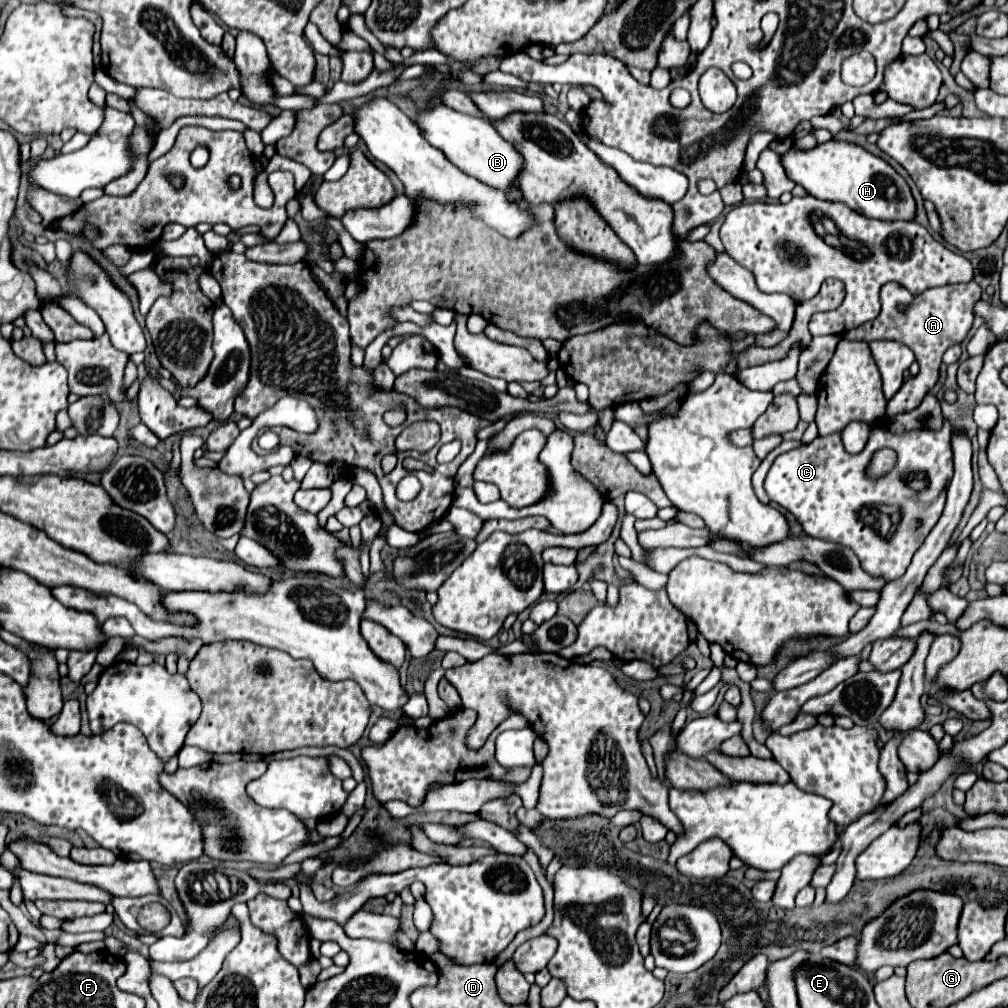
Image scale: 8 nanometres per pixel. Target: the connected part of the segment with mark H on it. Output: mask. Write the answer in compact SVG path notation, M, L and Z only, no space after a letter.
M830 140L818 144L816 150L788 150L782 156L782 162L786 174L818 200L842 202L858 214L874 220L912 222L916 218L916 200L906 180L888 162L856 144Z

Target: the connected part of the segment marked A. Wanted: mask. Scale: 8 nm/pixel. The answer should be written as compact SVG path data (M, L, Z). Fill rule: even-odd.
M888 282L880 290L880 316L872 322L866 322L864 326L852 328L850 332L844 334L848 340L864 340L864 342L894 340L894 342L906 344L916 354L920 372L916 378L906 380L902 384L902 388L896 392L896 396L888 402L888 416L914 410L916 406L920 406L920 402L928 394L928 390L932 386L936 386L936 382L940 378L942 356L950 346L962 344L964 338L968 336L972 322L974 322L974 306L980 300L980 294L982 294L982 288L976 282L968 282L968 284L948 284L948 286L932 288L914 298L904 286L896 284L896 282ZM902 302L908 304L908 310L904 314L896 310L896 304L902 304Z

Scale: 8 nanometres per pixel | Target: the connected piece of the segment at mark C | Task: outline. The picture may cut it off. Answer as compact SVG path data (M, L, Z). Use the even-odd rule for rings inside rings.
M946 422L938 432L916 430L906 436L892 434L882 424L874 424L868 444L860 454L844 452L840 434L830 434L824 438L818 436L814 442L802 448L780 454L766 476L764 488L770 500L790 510L812 538L850 548L858 556L866 574L890 582L904 576L914 552L938 522L944 510L944 490L950 478L952 446L950 426ZM884 446L898 452L898 464L888 476L870 480L864 472L868 460L878 448ZM874 506L898 506L902 510L902 520L894 532L882 534L880 530L874 530L876 526L864 522L862 512Z

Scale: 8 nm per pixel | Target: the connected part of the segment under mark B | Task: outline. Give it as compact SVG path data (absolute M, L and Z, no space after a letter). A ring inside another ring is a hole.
M428 106L424 112L420 112L416 124L420 126L420 130L424 130L428 142L432 142L432 146L440 146L448 160L452 160L452 164L468 176L474 176L480 182L500 190L520 188L518 178L524 170L524 158L508 140L500 136L500 132L492 124L460 114L448 106Z

